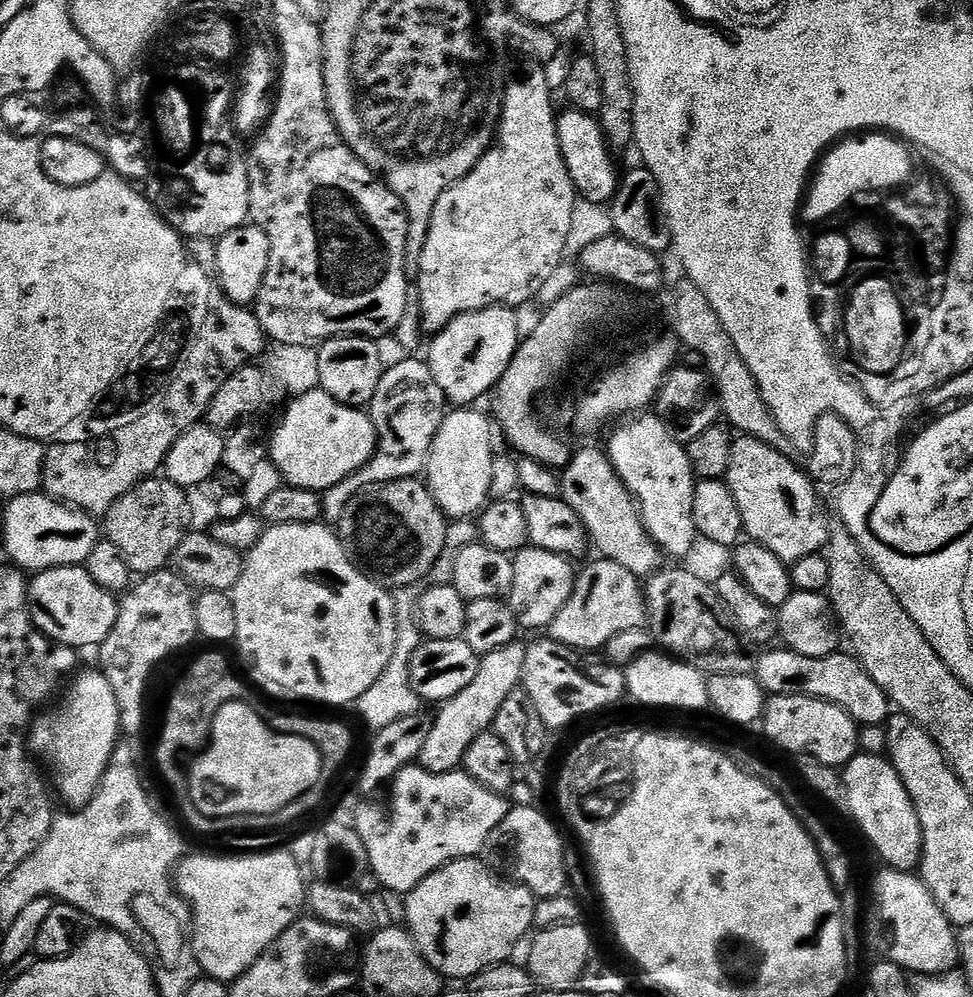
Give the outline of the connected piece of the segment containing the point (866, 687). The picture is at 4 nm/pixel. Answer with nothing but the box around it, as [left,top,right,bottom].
[754,646,890,725]

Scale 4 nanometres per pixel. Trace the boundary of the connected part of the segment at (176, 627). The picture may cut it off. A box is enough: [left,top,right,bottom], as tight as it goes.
[98,570,198,737]

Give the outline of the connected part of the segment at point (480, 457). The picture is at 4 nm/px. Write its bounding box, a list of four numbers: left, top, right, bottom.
[428,406,496,521]

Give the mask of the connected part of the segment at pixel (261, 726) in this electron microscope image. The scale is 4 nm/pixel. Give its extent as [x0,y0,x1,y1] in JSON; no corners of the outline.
[187,700,324,817]

